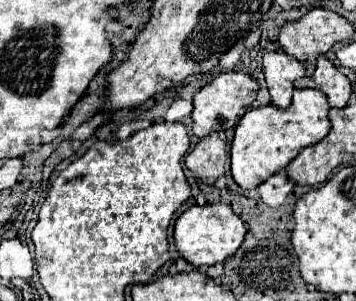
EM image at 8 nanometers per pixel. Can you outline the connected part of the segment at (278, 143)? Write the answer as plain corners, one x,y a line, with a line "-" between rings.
294,89
294,99
292,105
288,109
278,109
274,105
266,105
266,107
258,107
258,109
250,109
238,123
236,133
234,133
234,141
232,141
232,177
234,181
242,187
242,189
254,189
260,183
264,183
270,175
282,171
288,167
288,163
308,145
318,143
320,139
324,139
330,131
330,121
328,121
328,97
318,91
318,89

